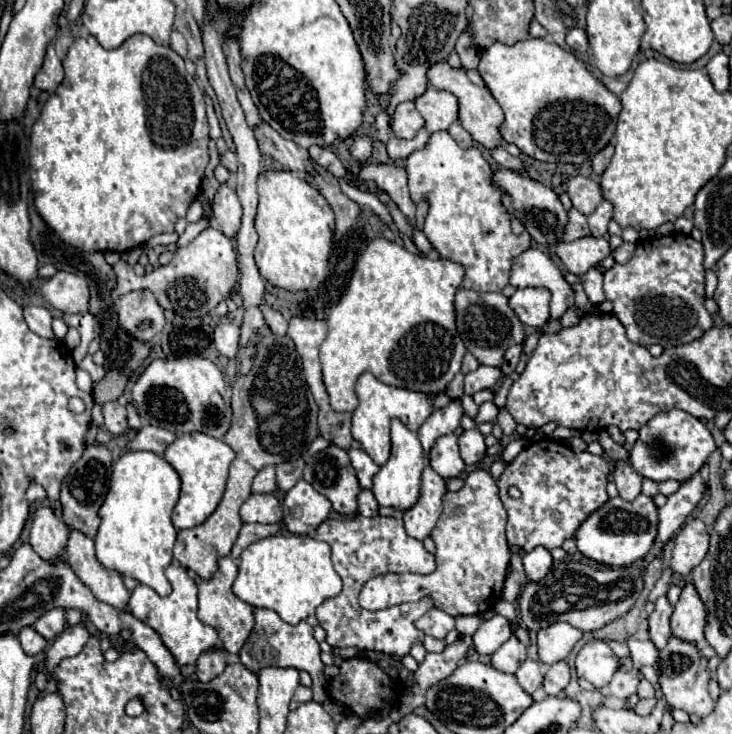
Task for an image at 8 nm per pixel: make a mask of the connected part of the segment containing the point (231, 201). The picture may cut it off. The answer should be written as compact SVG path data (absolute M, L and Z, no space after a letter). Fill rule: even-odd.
M228 183L220 185L220 189L216 191L212 211L214 211L214 217L216 217L222 233L226 237L234 237L240 229L242 207L240 207L240 201L236 197L236 191Z

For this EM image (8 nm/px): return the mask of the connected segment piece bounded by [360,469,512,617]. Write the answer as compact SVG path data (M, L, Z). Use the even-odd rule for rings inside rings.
M476 469L466 477L464 487L456 493L448 491L442 497L442 503L444 511L430 535L436 543L436 569L430 575L386 573L370 579L360 593L360 605L364 609L378 611L430 597L434 607L452 617L460 617L480 615L500 601L512 553L504 533L508 513L500 503L496 481L488 471Z

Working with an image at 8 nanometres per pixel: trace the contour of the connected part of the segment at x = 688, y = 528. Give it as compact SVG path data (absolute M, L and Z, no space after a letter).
M692 519L680 529L674 543L670 567L680 575L688 575L708 553L708 527L700 519Z

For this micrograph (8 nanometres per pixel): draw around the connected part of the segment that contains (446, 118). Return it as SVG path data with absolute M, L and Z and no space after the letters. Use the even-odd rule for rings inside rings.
M430 85L414 103L426 121L424 127L430 133L448 129L454 121L458 121L458 99L448 91L440 91Z

